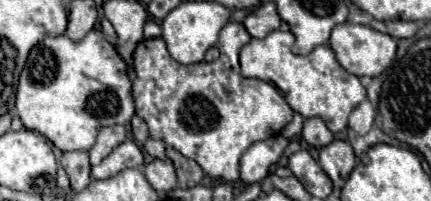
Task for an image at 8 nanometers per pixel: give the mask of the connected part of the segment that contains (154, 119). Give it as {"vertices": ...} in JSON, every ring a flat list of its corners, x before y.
{"vertices":[[228,23,218,39,220,57,212,63,182,65,168,55,164,39,144,39,134,51,136,115,148,123,150,137,164,141,194,159,204,173,224,181,238,181,236,167,242,153,252,143,278,135,294,115,274,85,240,75,238,51,248,41,250,35,242,23]]}

